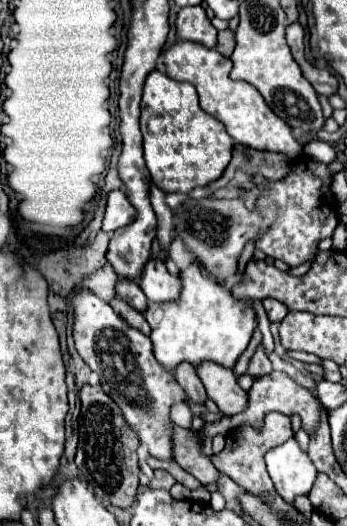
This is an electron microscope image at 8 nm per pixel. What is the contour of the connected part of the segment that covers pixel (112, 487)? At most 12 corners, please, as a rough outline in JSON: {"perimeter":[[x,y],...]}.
{"perimeter":[[84,384],[76,466],[96,496],[130,508],[138,436]]}

